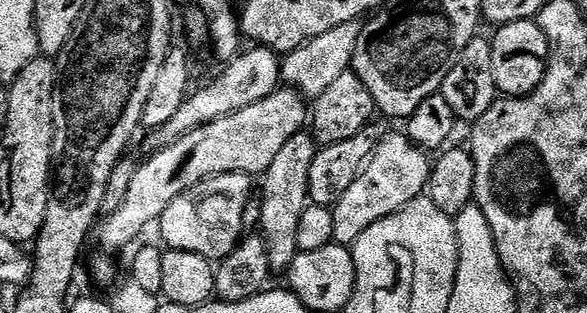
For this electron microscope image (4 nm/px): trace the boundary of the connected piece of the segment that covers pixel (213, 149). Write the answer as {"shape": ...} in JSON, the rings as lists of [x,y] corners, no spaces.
{"shape":[[[277,89],[269,97],[265,97],[261,101],[257,101],[253,105],[245,105],[245,109],[237,109],[233,113],[229,113],[225,117],[221,117],[217,121],[213,121],[209,125],[201,125],[197,129],[186,131],[186,133],[183,134],[180,139],[174,139],[171,143],[162,144],[162,146],[160,146],[158,149],[155,149],[159,151],[153,152],[143,164],[140,162],[138,166],[136,166],[135,172],[133,173],[133,181],[131,181],[129,184],[129,191],[125,195],[124,203],[121,204],[115,212],[111,214],[104,214],[102,218],[100,218],[97,224],[97,235],[99,231],[99,243],[101,246],[103,246],[100,248],[107,253],[116,253],[115,251],[121,250],[122,247],[129,246],[130,243],[133,242],[134,239],[137,238],[138,235],[150,225],[150,223],[152,226],[152,224],[162,217],[162,215],[165,213],[165,209],[169,209],[169,205],[173,205],[173,201],[177,201],[177,197],[181,197],[181,193],[185,193],[189,189],[193,189],[198,183],[204,183],[205,180],[212,179],[218,175],[229,175],[232,173],[237,175],[250,175],[252,177],[262,176],[263,172],[269,169],[269,165],[273,165],[273,161],[277,158],[277,152],[285,145],[285,141],[289,141],[289,137],[300,134],[300,132],[304,130],[308,119],[309,107],[305,102],[304,96],[300,95],[299,92],[294,89]]]}

